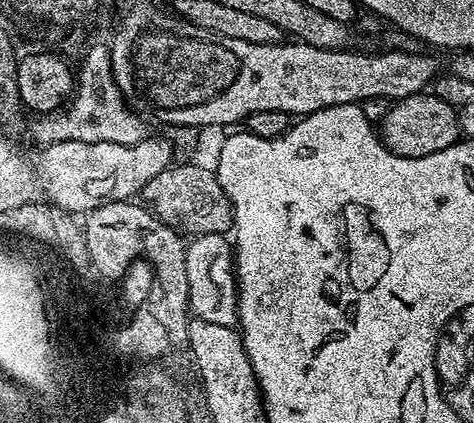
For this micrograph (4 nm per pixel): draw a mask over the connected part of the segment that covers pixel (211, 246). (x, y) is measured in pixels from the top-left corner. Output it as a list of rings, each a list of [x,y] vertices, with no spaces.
[[[220,233],[197,235],[187,244],[186,255],[189,304],[192,306],[193,316],[208,323],[237,326],[238,279],[231,242]]]

